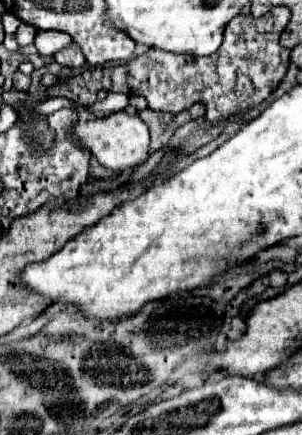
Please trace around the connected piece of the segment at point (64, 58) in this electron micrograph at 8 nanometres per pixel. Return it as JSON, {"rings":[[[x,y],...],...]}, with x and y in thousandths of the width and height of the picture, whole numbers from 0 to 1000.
{"rings":[[[238,99],[238,103],[212,108],[205,117],[192,117],[192,122],[179,126],[179,136],[185,136],[199,149],[219,149],[219,154],[272,154],[272,149],[285,145],[278,122],[272,122],[272,113],[265,113],[252,99]]]}

